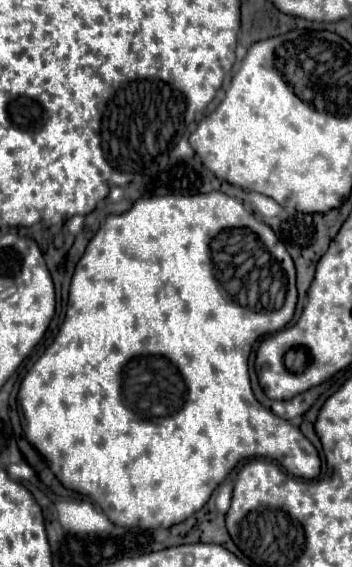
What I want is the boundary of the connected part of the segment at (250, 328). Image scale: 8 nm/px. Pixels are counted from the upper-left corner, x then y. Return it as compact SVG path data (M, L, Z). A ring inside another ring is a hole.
M221 191L207 193L207 195L189 195L189 197L165 195L165 197L137 199L129 211L107 217L107 223L101 225L97 235L89 241L85 255L77 263L71 289L69 289L67 315L63 325L55 341L47 347L47 351L39 357L39 361L29 369L19 389L19 403L25 417L25 437L47 459L49 469L67 489L89 495L115 525L123 525L123 527L137 527L141 523L141 529L157 529L157 527L169 529L185 521L209 501L211 493L231 473L231 469L239 461L249 457L263 455L267 459L277 461L279 465L285 465L285 469L299 479L317 479L321 473L321 459L313 443L289 421L273 415L269 409L261 405L255 399L251 391L251 381L249 381L249 353L253 343L267 333L283 329L293 319L295 305L297 305L297 287L295 287L295 265L291 255L287 253L285 245L277 239L277 235L271 231L271 227L255 219L255 215L247 211L239 199L229 197ZM225 229L253 231L257 239L263 243L271 261L275 261L275 265L271 263L267 265L267 269L251 269L251 285L247 283L221 285L217 275L213 273L211 241Z

